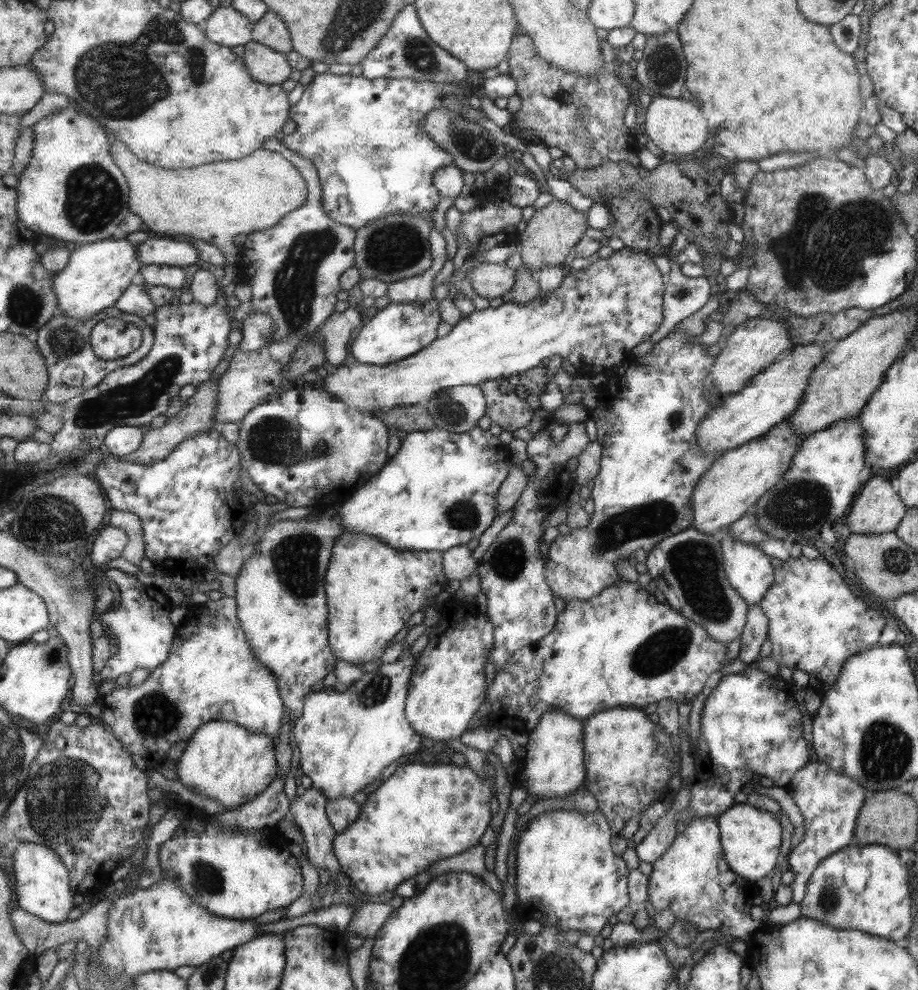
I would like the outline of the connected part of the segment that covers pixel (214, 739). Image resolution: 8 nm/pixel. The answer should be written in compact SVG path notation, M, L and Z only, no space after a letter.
M215 720L197 728L177 761L180 782L195 792L216 800L229 810L253 800L276 777L273 740L265 733L248 731L235 722Z

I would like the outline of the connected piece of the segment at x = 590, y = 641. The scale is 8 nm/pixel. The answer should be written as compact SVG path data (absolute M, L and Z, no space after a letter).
M621 578L608 587L602 588L602 591L598 592L597 596L592 596L590 599L566 600L563 610L558 614L558 622L555 623L553 630L549 634L544 635L535 643L530 643L527 648L516 650L512 654L512 658L504 666L495 669L495 677L493 678L493 682L487 685L487 697L484 698L490 704L490 711L487 715L488 723L489 725L497 726L499 729L504 727L527 734L535 728L541 716L545 712L549 712L550 709L565 712L567 716L573 716L573 718L577 718L577 720L583 722L587 717L611 710L611 708L644 710L649 704L655 704L667 698L675 700L678 704L690 704L693 697L701 692L705 680L722 668L724 658L727 655L726 650L726 644L712 639L700 624L685 618L668 604L659 603L652 594L647 593L645 589L641 588L638 582L628 582Z

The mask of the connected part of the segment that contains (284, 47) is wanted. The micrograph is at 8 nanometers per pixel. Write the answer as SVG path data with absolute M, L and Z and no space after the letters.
M267 12L267 16L263 15L261 19L255 22L252 31L253 40L285 55L291 52L292 43L289 42L290 34L287 34L285 25L279 16L275 16L273 12Z

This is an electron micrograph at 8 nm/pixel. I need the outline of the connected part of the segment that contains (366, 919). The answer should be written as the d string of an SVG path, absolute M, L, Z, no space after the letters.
M378 900L367 902L356 908L346 928L355 936L364 939L374 938L393 910L389 903L381 903Z

